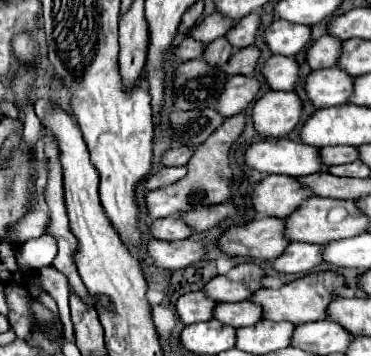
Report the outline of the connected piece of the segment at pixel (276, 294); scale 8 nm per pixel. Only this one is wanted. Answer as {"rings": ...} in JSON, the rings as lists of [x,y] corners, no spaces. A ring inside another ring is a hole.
{"rings":[[[332,271],[326,273],[310,273],[302,279],[296,279],[292,283],[282,285],[280,289],[258,289],[256,295],[252,295],[252,303],[258,303],[262,307],[264,319],[270,321],[290,321],[294,325],[308,323],[308,321],[320,321],[324,319],[324,309],[334,299],[334,289],[342,287],[344,279]]]}

